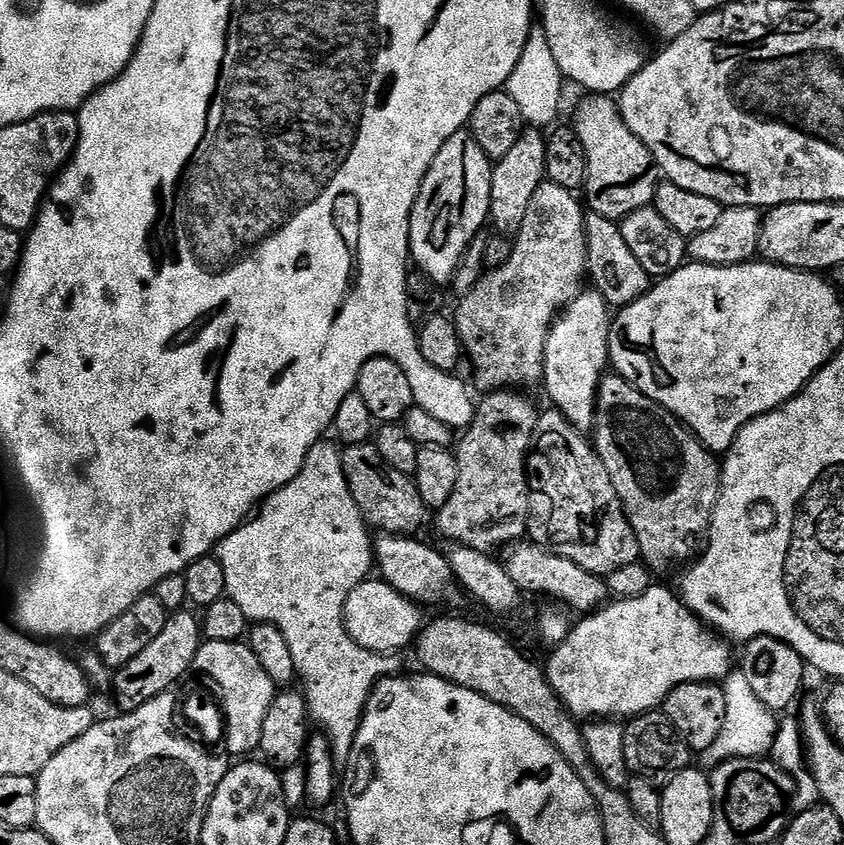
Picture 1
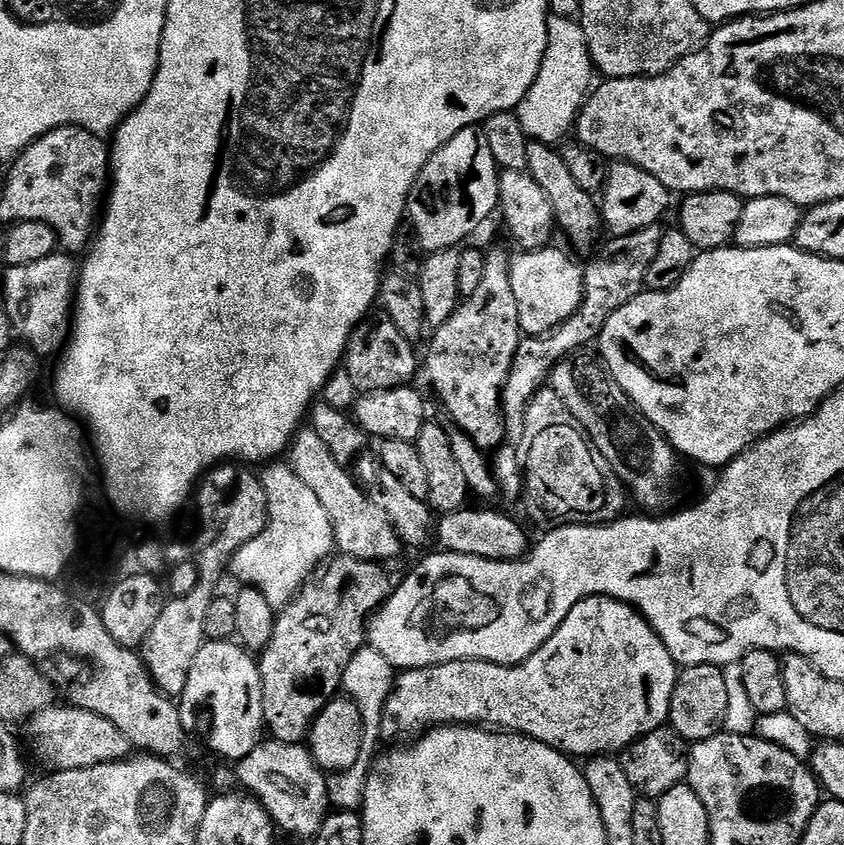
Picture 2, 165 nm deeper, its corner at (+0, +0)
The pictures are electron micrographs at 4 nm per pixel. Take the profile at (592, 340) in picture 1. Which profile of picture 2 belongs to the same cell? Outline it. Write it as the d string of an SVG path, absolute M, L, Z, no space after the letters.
M545 246L517 251L508 273L518 302L518 322L524 336L545 336L580 309L584 297L584 268L576 265L560 248Z

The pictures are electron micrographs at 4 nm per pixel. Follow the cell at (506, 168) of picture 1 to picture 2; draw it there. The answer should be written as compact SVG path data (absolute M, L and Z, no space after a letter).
M500 248L487 249L484 261L486 270L482 270L482 282L474 294L463 297L462 303L456 308L455 314L443 326L431 333L432 345L428 348L428 357L423 357L422 372L428 375L436 396L442 407L448 411L455 427L464 432L485 450L495 450L503 443L504 420L500 393L504 391L504 383L508 377L510 366L514 360L514 350L518 350L522 333L518 322L518 302L514 298L514 286L510 286L509 253Z

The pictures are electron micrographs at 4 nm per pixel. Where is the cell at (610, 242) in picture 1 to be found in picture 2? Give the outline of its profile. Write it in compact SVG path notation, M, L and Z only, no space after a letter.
M529 143L528 173L532 175L534 182L538 182L538 186L542 186L542 190L546 190L546 198L550 198L550 206L556 215L559 231L562 230L568 235L568 240L574 247L595 249L601 243L600 204L593 193L582 190L581 184L572 177L560 148L551 144Z

